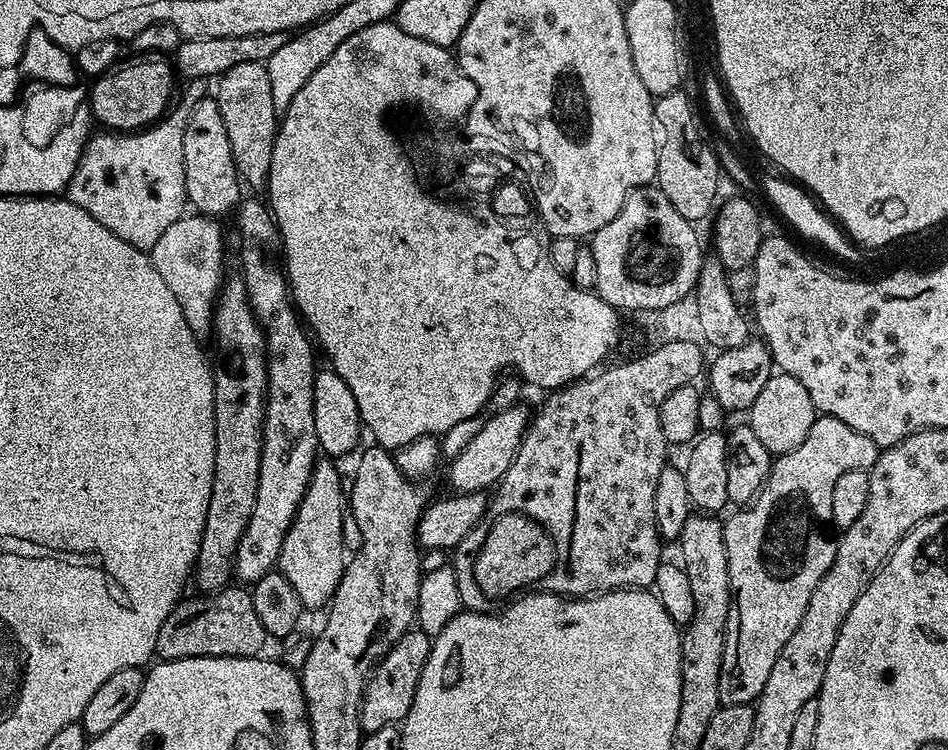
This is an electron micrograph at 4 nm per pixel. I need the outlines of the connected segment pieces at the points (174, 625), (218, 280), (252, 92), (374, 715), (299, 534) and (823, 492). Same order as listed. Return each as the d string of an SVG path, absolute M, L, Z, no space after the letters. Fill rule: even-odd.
M247 587L221 588L211 594L196 594L193 600L181 599L174 611L162 622L162 630L158 630L158 642L155 655L161 661L181 660L195 656L254 656L259 657L264 648L266 633L262 622L258 622L258 614L254 614L254 602L251 591Z
M185 214L178 222L174 222L174 226L168 227L163 232L162 238L158 238L158 242L154 242L154 246L150 250L154 270L158 270L158 274L162 274L166 286L170 286L174 298L178 298L178 306L182 306L186 326L190 326L190 330L197 338L207 337L212 331L214 305L217 296L220 295L222 281L226 276L224 273L224 232L220 229L220 224L219 219L210 216Z
M242 62L242 66L223 72L215 84L214 98L218 102L218 110L222 110L222 122L226 122L230 150L234 150L236 175L247 187L249 184L252 188L263 189L270 174L270 158L278 127L278 113L267 67L258 62Z
M410 630L394 642L394 646L380 659L364 688L364 700L360 703L360 726L365 733L382 730L382 726L399 725L414 702L414 690L418 678L422 678L422 666L432 649L433 637L419 630Z
M324 458L312 469L312 477L308 483L306 494L298 506L292 519L290 530L282 542L282 550L278 561L278 570L294 586L294 594L298 594L301 605L305 609L320 608L331 604L332 596L338 590L340 579L344 573L346 552L344 556L344 520L346 524L346 492L340 489L342 477L331 459Z
M817 415L814 426L810 426L810 434L806 434L806 442L802 442L802 446L798 446L798 450L790 450L786 454L773 459L772 468L768 471L768 477L764 479L764 485L760 487L760 492L757 494L756 499L747 506L736 510L736 513L729 520L725 519L723 521L726 562L730 570L730 594L732 595L732 601L730 602L730 614L728 615L728 629L724 639L722 670L718 678L718 694L720 695L721 705L752 704L762 694L762 686L766 686L766 678L770 678L770 670L774 670L774 662L778 662L778 654L782 654L782 646L786 646L786 642L790 639L790 634L794 634L794 630L798 630L798 626L806 614L806 606L810 606L810 594L814 594L814 589L818 587L818 582L822 582L822 578L830 570L830 566L834 562L836 540L834 536L831 536L831 532L834 532L834 525L832 522L832 511L830 510L832 496L834 495L834 482L838 482L838 477L841 474L846 474L846 470L871 470L880 453L881 449L870 438L866 438L866 434L858 434L858 430L846 426L846 422L842 422L833 416Z

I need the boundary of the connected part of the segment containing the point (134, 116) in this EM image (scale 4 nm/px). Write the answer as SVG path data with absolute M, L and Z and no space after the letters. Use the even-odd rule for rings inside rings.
M142 58L140 62L130 64L116 72L109 71L97 77L88 106L91 115L96 117L107 129L116 132L135 131L155 123L169 107L168 100L172 92L174 70L171 63L162 58Z

